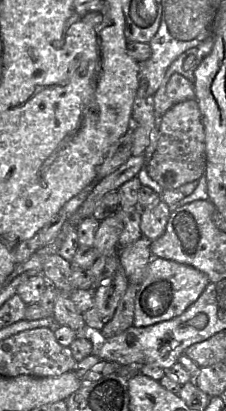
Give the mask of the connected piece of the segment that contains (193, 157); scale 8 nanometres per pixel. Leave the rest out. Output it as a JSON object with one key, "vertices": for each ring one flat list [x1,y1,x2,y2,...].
{"vertices":[[195,99,174,104,160,119,157,147,147,173,163,190,174,190,198,181,206,170,206,140,201,112]]}

